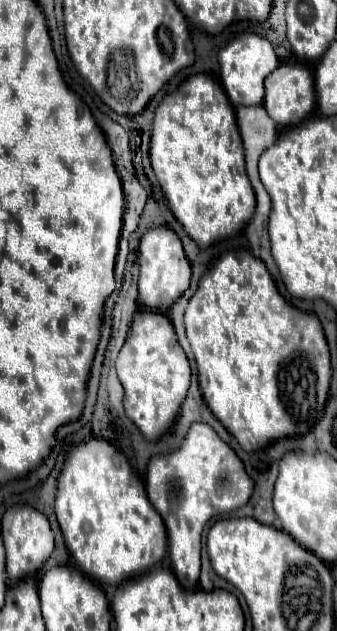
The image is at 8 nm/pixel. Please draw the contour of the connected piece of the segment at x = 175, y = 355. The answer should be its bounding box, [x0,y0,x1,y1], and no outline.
[116,311,190,439]

